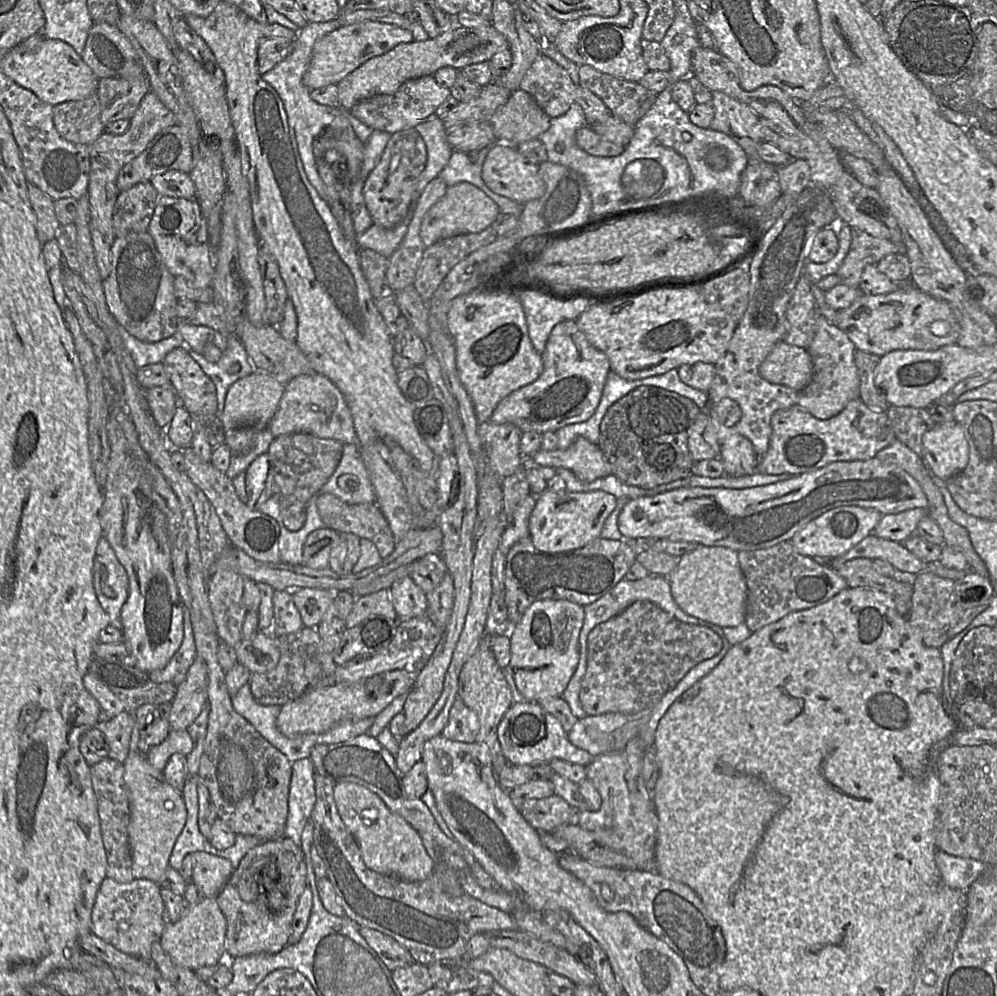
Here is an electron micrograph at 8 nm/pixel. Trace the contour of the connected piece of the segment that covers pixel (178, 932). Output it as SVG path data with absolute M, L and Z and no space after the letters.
M206 896L199 903L189 904L185 914L177 922L167 924L159 942L176 965L195 971L201 967L224 962L225 935L226 918L216 897Z

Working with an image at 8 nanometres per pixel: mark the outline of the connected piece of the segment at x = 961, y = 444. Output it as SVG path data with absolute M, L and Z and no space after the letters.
M955 420L937 423L922 437L923 460L933 477L948 480L965 469L969 445L962 426Z

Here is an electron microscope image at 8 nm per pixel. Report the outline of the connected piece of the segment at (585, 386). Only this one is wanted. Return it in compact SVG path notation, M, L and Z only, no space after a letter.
M565 320L554 326L541 354L543 370L531 384L521 387L501 400L489 422L513 424L523 432L557 432L560 428L589 419L602 395L608 373L608 357L593 347L578 329L576 320Z

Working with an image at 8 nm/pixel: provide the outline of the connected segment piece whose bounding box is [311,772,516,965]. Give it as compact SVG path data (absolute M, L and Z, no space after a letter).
M315 773L316 804L311 818L314 821L314 846L326 863L327 877L348 918L362 927L368 927L392 937L410 952L415 962L423 965L443 959L466 957L466 945L475 934L516 929L516 922L511 913L488 906L467 894L451 895L443 890L436 877L431 876L422 881L408 881L368 868L357 840L339 815L334 799L336 785L329 778Z

